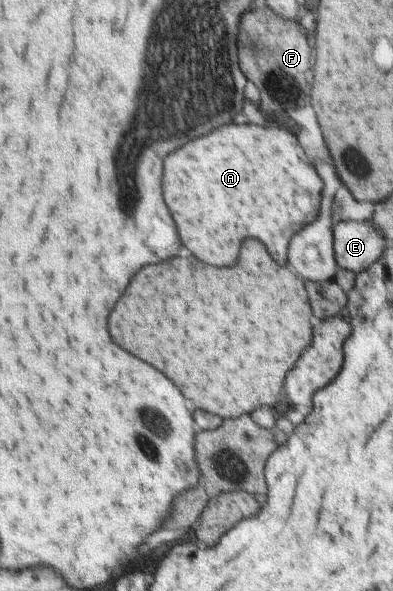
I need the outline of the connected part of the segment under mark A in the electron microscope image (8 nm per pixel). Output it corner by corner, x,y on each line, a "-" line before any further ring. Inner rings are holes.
273,122
267,127
225,125
213,131
211,137
195,139
169,155
165,167
167,187
163,189
167,205
179,223
183,245
211,265
235,265
247,237
267,243
275,261
287,265
291,239
314,222
320,212
322,177
309,163
298,134
293,135
-
199,227
211,233
195,235

